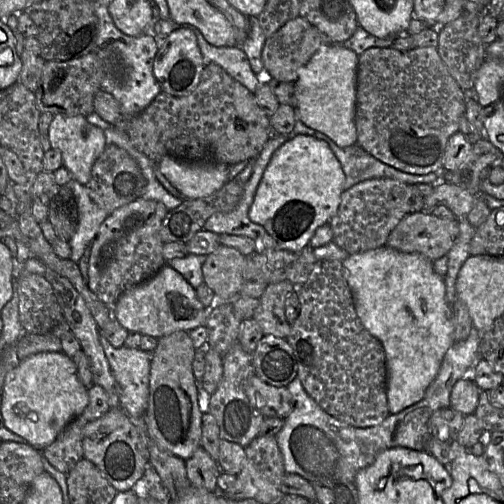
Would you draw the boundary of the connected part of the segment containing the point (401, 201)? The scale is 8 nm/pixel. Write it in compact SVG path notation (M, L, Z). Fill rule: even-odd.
M374 178L343 191L337 213L329 224L333 242L348 254L363 253L386 245L388 236L408 214L424 209L423 197L412 185L389 179Z

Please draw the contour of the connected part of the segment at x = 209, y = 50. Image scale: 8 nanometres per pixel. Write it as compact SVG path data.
M197 28L192 29L197 36L197 42L204 63L215 63L219 65L231 77L240 82L254 94L258 87L258 78L253 72L248 57L241 46L214 46L205 39L203 34Z

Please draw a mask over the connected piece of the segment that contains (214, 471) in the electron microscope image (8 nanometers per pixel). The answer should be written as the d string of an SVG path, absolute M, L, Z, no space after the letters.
M202 446L185 461L185 467L192 486L209 492L218 492L217 478L222 471Z

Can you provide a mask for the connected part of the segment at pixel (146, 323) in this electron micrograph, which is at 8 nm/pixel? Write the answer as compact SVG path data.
M168 262L153 276L126 289L113 305L113 317L129 332L157 339L176 331L186 331L205 325L206 308L199 301L196 289Z

